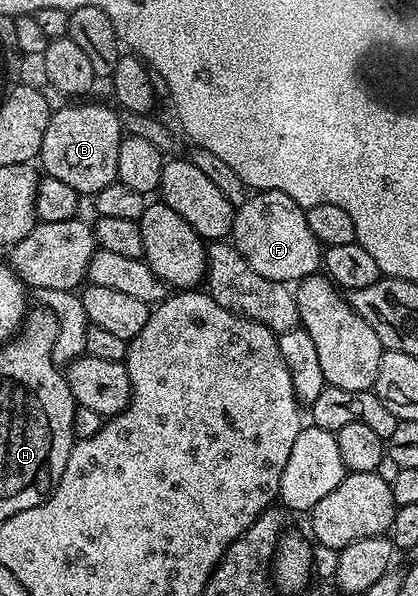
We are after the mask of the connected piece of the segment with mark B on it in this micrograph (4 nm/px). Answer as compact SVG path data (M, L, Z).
M91 100L76 101L79 102L76 106L63 106L60 110L58 107L52 113L38 157L38 161L43 162L46 177L62 180L81 196L93 196L118 179L117 152L125 137L115 110L87 101Z

